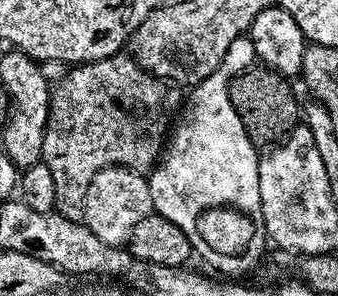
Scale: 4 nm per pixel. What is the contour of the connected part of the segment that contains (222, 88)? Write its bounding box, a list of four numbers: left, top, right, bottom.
[149,69,269,277]

